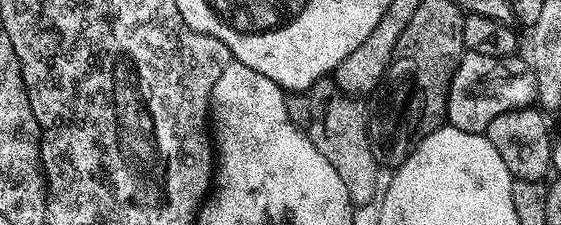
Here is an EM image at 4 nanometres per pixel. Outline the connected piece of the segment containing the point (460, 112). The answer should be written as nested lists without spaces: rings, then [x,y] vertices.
[[[465,53],[452,74],[446,109],[447,125],[471,134],[484,134],[496,116],[511,110],[531,107],[536,102],[536,75],[531,69],[524,68],[521,74],[515,74],[504,66],[507,65],[499,58]]]

